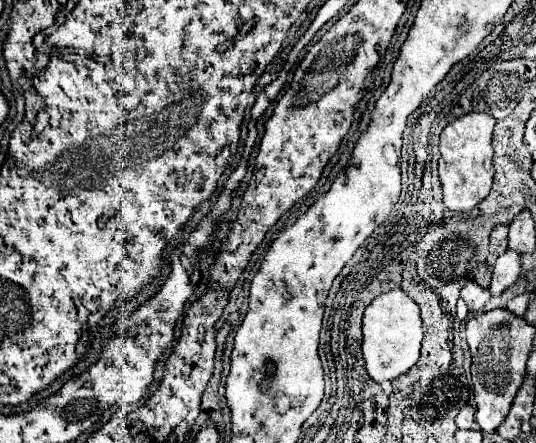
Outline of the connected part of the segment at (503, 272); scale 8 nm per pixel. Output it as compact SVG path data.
M506 250L494 264L494 276L490 282L490 294L500 296L506 288L510 288L520 276L520 254L514 250Z

